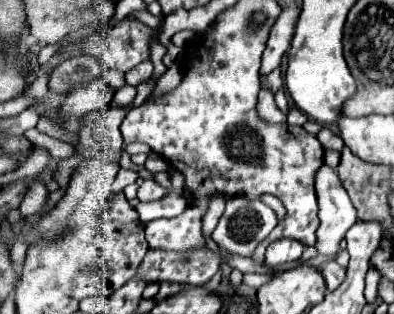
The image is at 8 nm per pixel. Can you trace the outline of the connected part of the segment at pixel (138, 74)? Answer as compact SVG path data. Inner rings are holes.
M144 61L144 65L134 67L130 73L126 73L126 83L132 85L132 87L138 87L146 79L150 79L150 75L152 75L152 63Z

